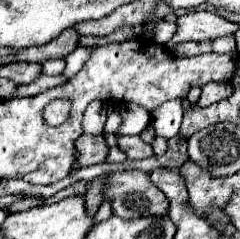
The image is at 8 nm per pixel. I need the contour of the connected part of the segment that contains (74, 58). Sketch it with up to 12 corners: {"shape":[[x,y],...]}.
{"shape":[[78,47],[64,59],[62,75],[74,77],[96,47]]}

